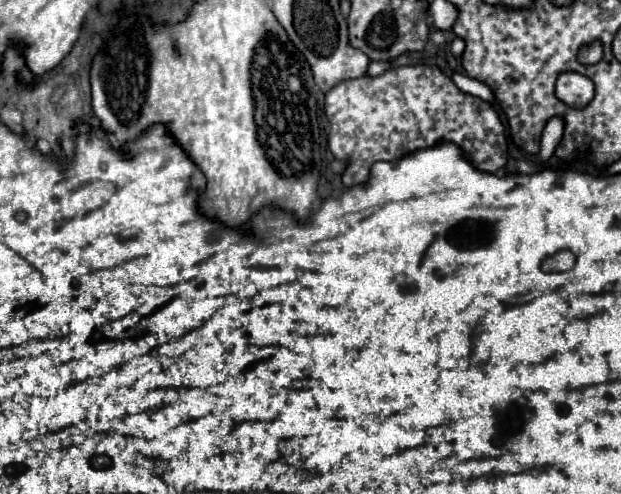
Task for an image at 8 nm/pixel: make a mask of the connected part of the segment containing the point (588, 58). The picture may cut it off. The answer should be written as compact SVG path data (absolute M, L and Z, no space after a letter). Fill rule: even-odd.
M600 42L584 46L578 52L578 62L580 64L596 64L596 62L600 62L600 58L602 58L602 44Z

